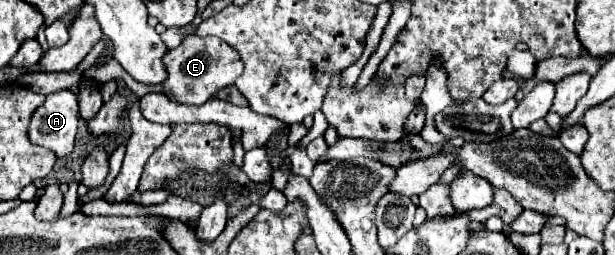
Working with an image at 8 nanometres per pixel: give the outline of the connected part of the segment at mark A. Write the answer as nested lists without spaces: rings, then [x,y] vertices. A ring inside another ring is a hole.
[[[69,90],[53,92],[33,112],[29,124],[29,140],[55,152],[57,158],[65,158],[73,152],[77,134],[77,96]]]

